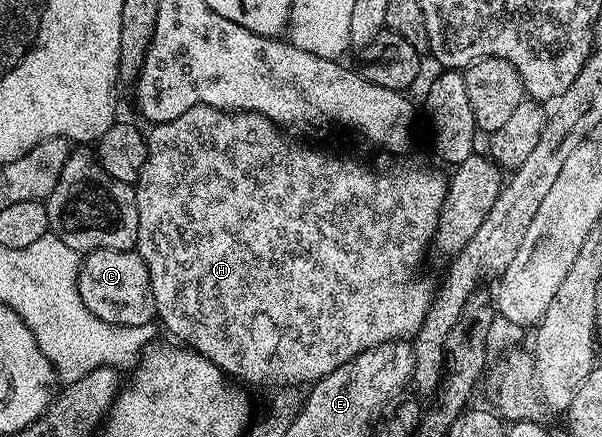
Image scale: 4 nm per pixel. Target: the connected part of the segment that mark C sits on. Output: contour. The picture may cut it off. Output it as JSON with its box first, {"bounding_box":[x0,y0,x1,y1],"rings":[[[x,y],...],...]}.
{"bounding_box":[77,249,157,327],"rings":[[[99,249],[88,252],[81,260],[77,288],[83,305],[87,305],[99,321],[120,327],[147,327],[154,322],[157,310],[151,293],[151,277],[143,257],[136,250]]]}

